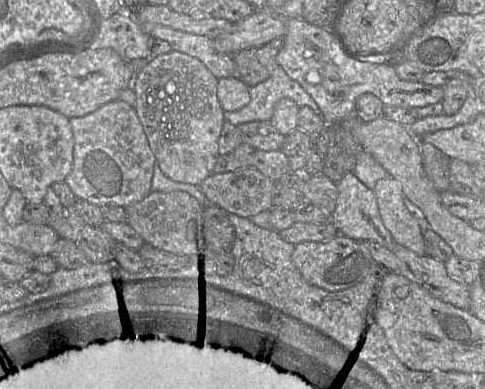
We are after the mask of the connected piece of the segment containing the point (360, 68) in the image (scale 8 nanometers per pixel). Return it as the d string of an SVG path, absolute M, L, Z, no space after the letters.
M302 17L286 19L286 32L283 46L276 56L278 66L287 75L298 82L313 98L319 107L319 114L328 124L342 123L354 115L358 97L364 93L371 93L379 98L384 106L420 108L442 101L443 88L424 84L421 81L405 81L398 77L395 67L391 64L377 64L361 61L358 57L347 55L333 36L330 28L319 27L308 23Z

